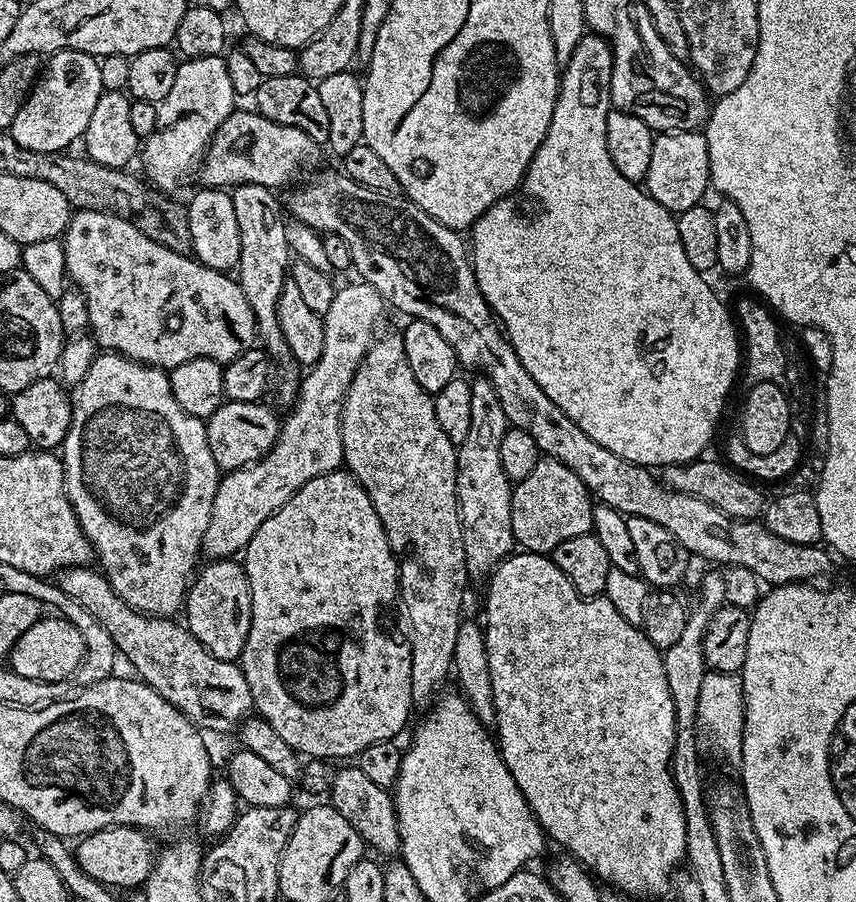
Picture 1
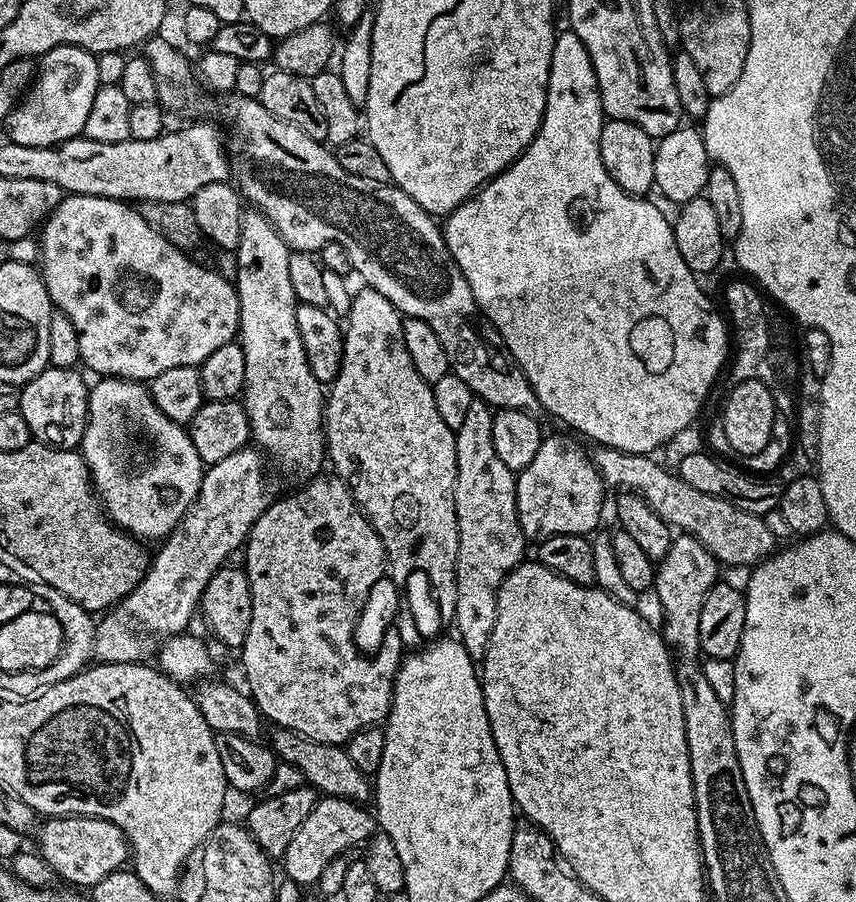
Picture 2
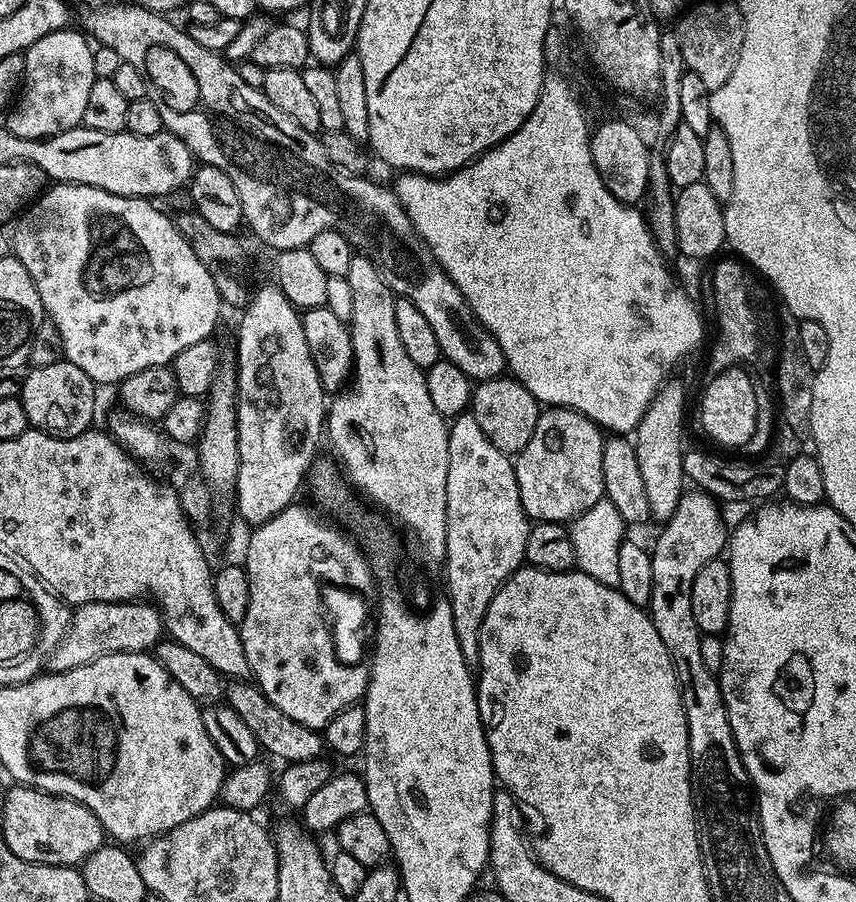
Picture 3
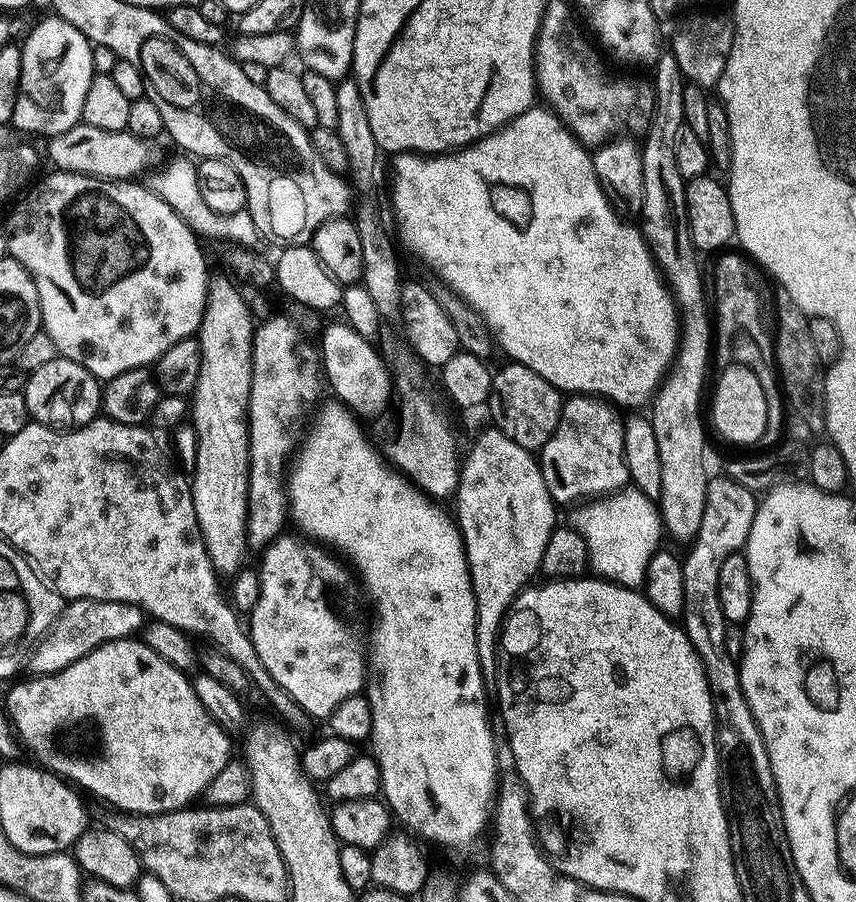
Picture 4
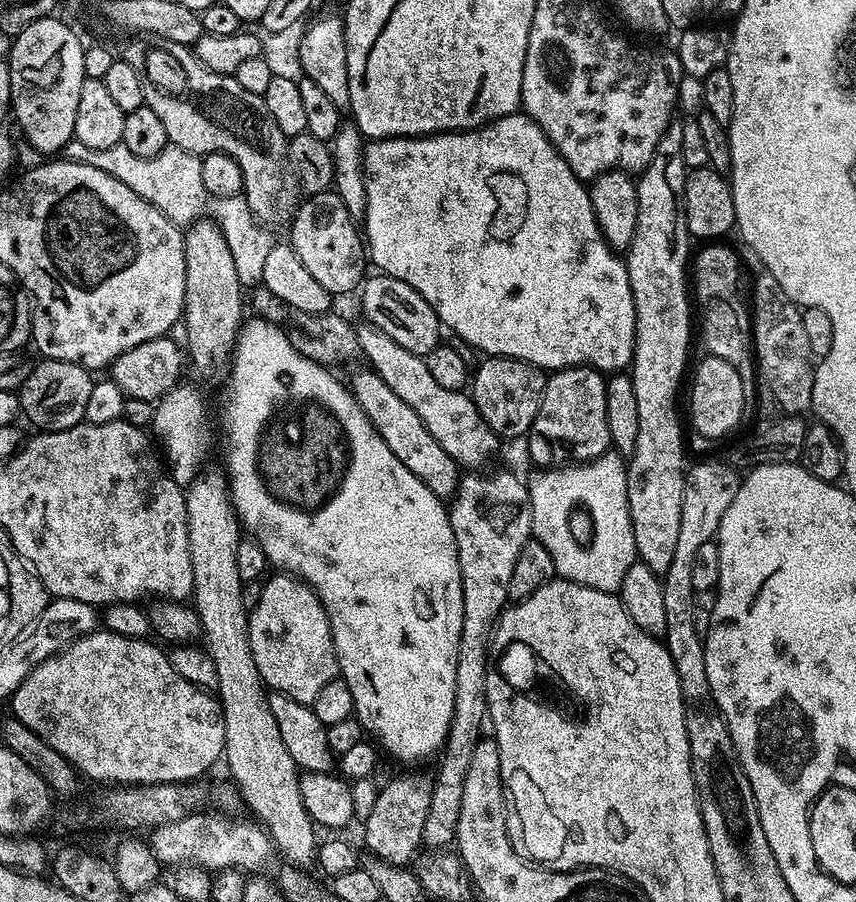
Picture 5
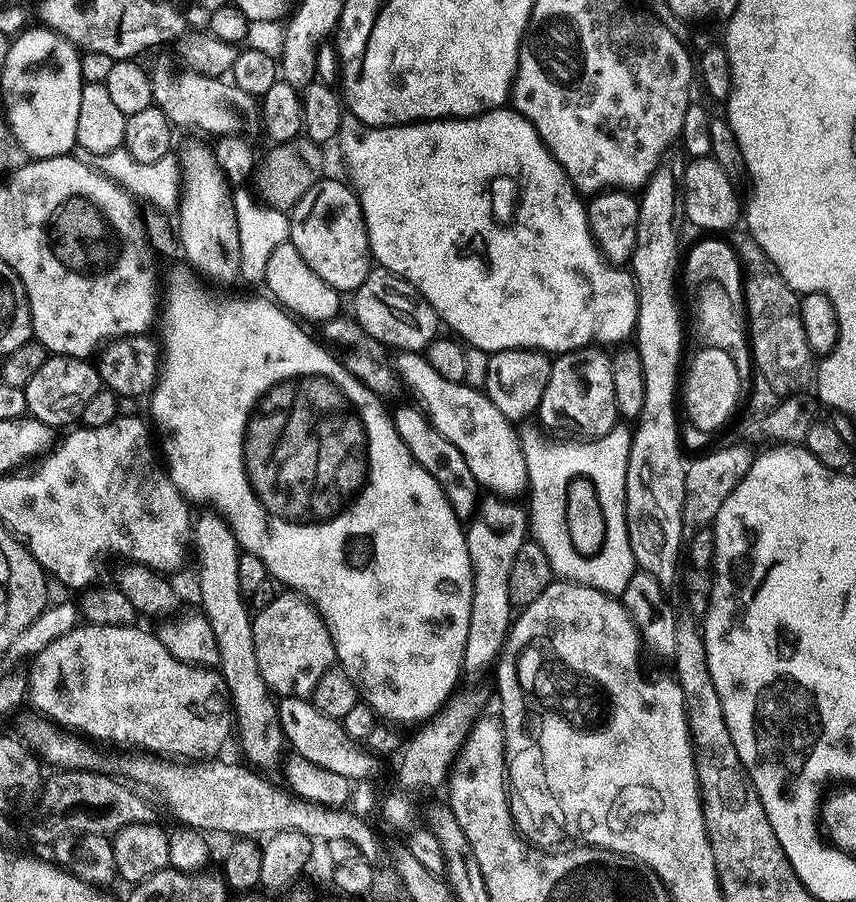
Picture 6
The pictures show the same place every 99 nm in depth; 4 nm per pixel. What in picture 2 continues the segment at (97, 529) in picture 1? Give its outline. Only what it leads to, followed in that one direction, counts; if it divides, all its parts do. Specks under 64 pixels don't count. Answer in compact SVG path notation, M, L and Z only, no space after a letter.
M117 376L100 378L88 390L88 421L82 434L78 451L88 464L92 487L108 517L129 536L141 541L163 541L178 525L196 501L205 464L194 450L185 425L174 422L158 410L151 391L139 380L119 380Z

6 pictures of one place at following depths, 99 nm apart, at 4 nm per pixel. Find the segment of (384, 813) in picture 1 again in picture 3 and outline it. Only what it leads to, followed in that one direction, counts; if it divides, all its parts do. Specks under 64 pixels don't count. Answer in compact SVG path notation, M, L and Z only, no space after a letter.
M234 682L223 685L223 699L234 710L234 713L238 714L238 717L242 718L243 722L246 722L247 729L254 734L259 747L265 753L268 751L270 755L284 760L285 765L307 764L321 759L320 755L326 752L325 737L317 729L302 726L298 722L294 722L294 718L282 714L282 710L278 710L278 706L274 706L274 703L266 698L266 694L255 683L230 683Z

